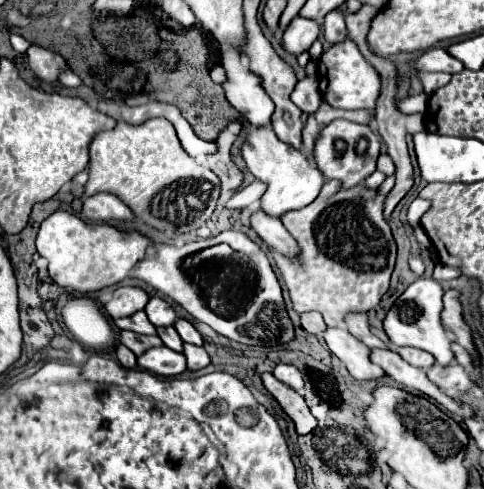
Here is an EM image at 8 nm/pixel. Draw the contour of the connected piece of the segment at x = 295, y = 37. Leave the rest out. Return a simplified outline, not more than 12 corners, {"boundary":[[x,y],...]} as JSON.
{"boundary":[[296,16],[282,34],[282,46],[300,54],[320,34],[316,20]]}

